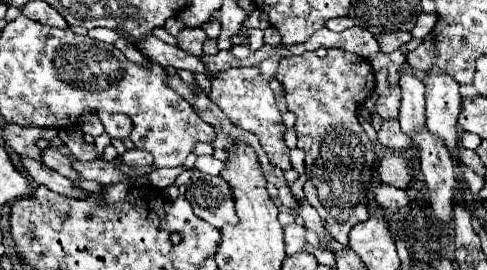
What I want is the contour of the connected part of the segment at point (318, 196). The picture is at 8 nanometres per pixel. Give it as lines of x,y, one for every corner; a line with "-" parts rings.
327,49
325,57
317,57
315,53
303,53
299,57
281,59
275,79
283,85
287,107
297,117
295,121
295,133
299,139
297,145
305,151
305,175
307,175
305,197
321,215
323,225
327,233
331,235
331,239
347,241
349,231
357,223
363,223
369,219
367,189
373,177
375,153
373,153
373,145
369,137
365,135
363,127
357,121
357,109
375,89
373,69
363,57
355,53
349,53
343,49

